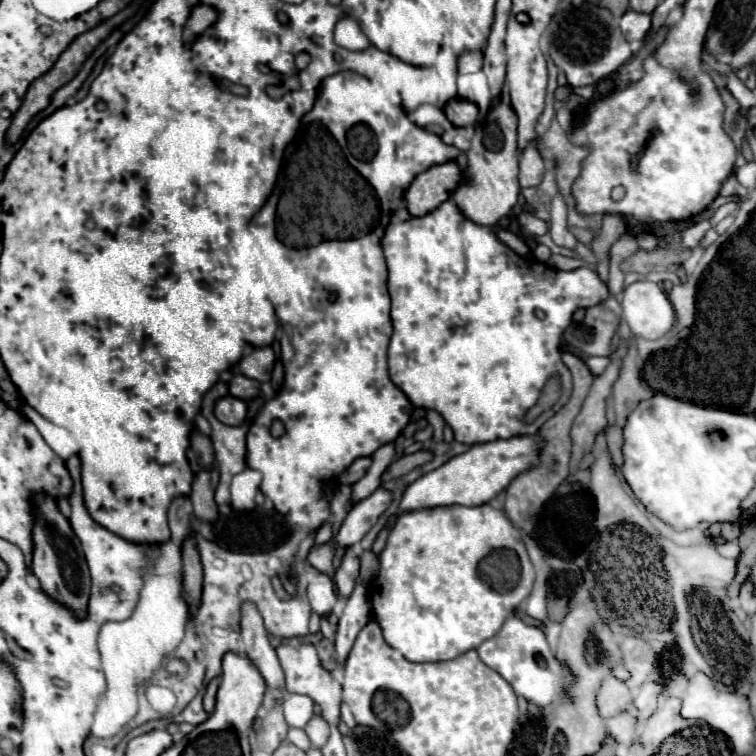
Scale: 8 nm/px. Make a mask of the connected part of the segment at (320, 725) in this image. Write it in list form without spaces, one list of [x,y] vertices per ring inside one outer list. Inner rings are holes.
[[[312,717],[312,719],[308,721],[308,725],[304,727],[304,731],[306,731],[312,747],[316,747],[316,749],[324,747],[324,743],[328,741],[328,735],[330,735],[328,723],[324,723],[322,717]]]

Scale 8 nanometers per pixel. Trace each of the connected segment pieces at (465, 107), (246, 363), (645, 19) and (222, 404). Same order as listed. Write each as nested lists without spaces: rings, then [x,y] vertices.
[[[452,99],[446,103],[444,113],[448,117],[448,121],[456,127],[468,127],[474,125],[478,119],[478,107],[470,101],[464,99]]]
[[[262,347],[262,349],[254,349],[250,355],[246,355],[240,363],[238,363],[238,371],[242,375],[248,375],[250,379],[256,379],[260,383],[270,381],[272,377],[272,363],[274,363],[274,353],[272,347]]]
[[[626,11],[626,15],[620,19],[620,29],[626,41],[642,41],[650,31],[650,15]]]
[[[226,395],[226,397],[218,399],[216,409],[214,409],[216,417],[222,423],[228,423],[228,425],[242,425],[242,421],[246,419],[246,411],[248,411],[246,401],[236,399],[232,395]]]

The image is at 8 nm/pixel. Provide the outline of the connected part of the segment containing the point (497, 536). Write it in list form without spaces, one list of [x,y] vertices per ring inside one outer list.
[[[488,503],[478,507],[450,505],[406,511],[398,515],[380,553],[380,571],[370,585],[374,619],[378,619],[384,639],[408,661],[448,661],[500,631],[510,613],[528,597],[534,583],[534,567],[528,559],[520,531],[510,523],[504,511]]]

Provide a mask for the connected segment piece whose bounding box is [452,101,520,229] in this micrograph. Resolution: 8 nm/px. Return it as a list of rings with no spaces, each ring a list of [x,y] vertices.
[[[496,101],[492,107],[492,117],[496,121],[496,125],[502,131],[504,137],[504,145],[498,151],[488,149],[484,143],[474,143],[468,151],[468,163],[464,169],[464,177],[466,183],[460,185],[454,195],[452,201],[456,203],[456,207],[460,209],[460,213],[474,221],[476,225],[482,227],[496,227],[502,219],[506,219],[512,213],[512,207],[518,201],[520,195],[520,185],[518,185],[518,147],[516,147],[516,113],[512,111],[512,107],[504,105],[502,101]]]

